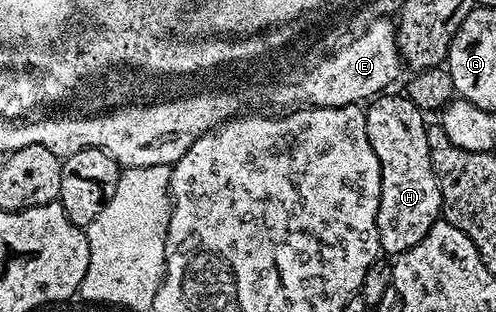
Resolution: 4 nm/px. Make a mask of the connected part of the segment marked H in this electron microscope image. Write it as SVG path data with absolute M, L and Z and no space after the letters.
M406 95L388 96L377 96L367 106L364 118L366 135L370 135L370 147L374 147L374 155L378 155L380 164L380 202L376 220L380 248L385 254L399 255L410 251L414 243L426 239L426 231L441 220L442 195L430 163L425 114Z

